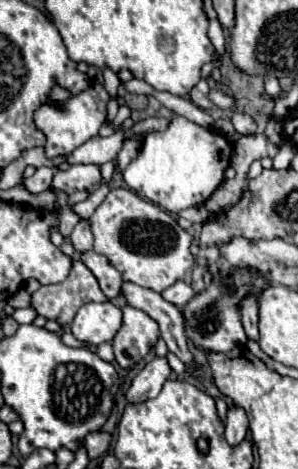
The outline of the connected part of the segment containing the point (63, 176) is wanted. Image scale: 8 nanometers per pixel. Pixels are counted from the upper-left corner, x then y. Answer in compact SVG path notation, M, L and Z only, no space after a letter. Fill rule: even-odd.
M87 163L87 165L71 165L67 171L61 171L61 173L57 173L53 177L53 187L71 195L73 191L91 189L99 181L101 181L99 165L93 165L93 163Z

